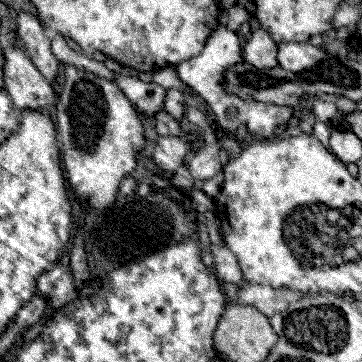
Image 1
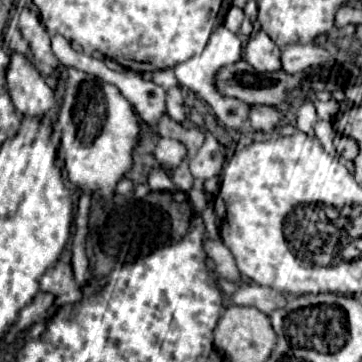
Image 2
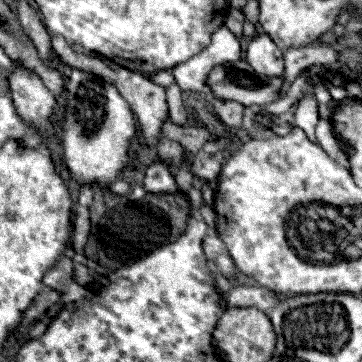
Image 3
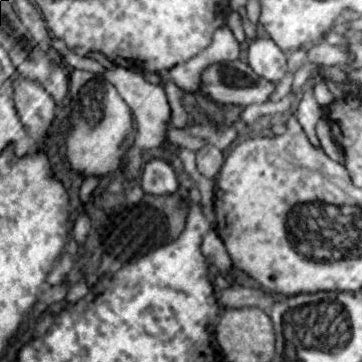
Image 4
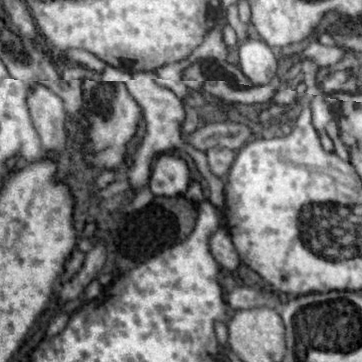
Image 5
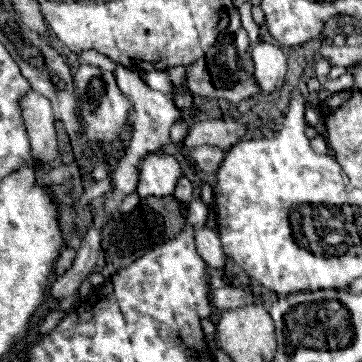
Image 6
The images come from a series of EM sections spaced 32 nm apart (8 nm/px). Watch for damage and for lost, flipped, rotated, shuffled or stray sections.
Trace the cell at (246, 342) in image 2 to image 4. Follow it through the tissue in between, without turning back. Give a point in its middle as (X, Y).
(245, 336)

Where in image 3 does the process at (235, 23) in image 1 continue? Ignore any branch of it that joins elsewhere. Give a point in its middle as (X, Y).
(235, 21)

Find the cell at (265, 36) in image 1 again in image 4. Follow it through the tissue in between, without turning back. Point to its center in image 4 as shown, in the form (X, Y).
(266, 58)

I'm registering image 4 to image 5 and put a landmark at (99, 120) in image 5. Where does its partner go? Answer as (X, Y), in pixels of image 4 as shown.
(88, 120)

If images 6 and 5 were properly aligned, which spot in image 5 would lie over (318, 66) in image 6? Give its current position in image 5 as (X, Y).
(307, 66)

